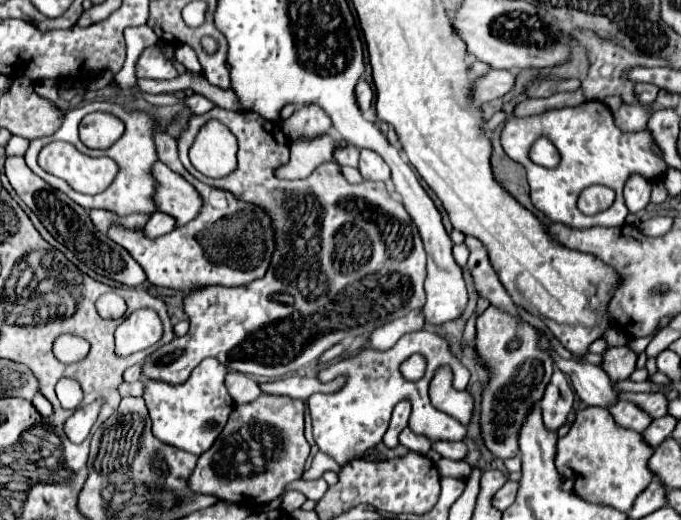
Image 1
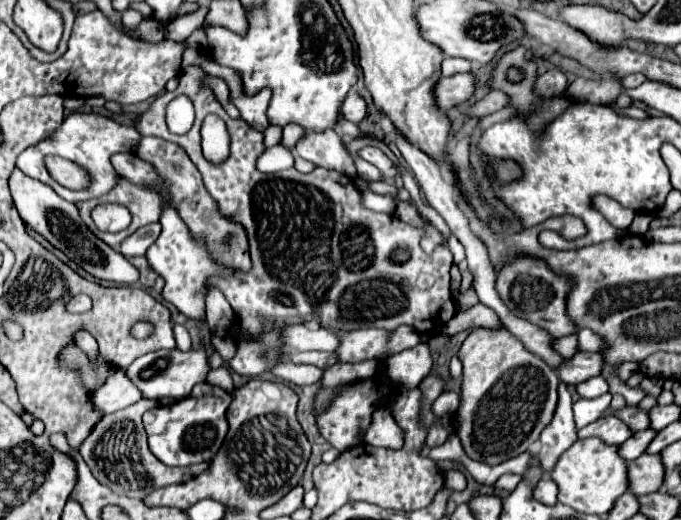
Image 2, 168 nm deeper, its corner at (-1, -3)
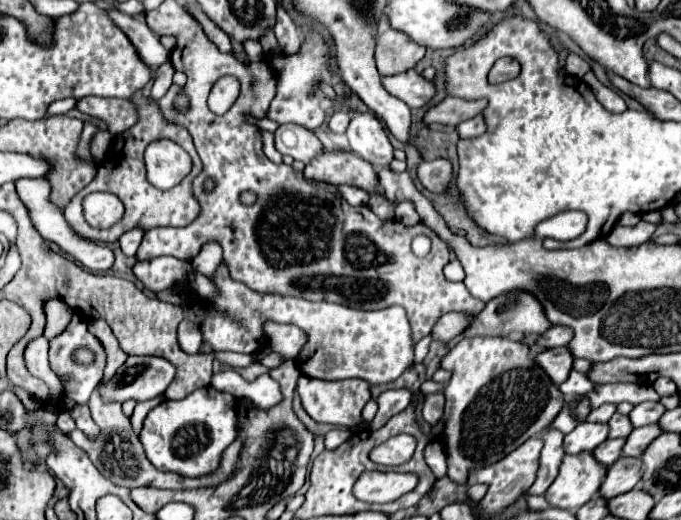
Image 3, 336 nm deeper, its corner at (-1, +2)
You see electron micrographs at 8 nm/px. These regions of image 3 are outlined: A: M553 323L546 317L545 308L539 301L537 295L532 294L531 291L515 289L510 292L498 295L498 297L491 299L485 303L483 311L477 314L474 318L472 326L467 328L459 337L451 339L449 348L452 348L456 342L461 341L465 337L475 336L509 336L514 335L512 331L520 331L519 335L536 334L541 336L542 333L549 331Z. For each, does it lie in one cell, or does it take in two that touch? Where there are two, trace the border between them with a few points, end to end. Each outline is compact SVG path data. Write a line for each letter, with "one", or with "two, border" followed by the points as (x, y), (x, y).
A: one

